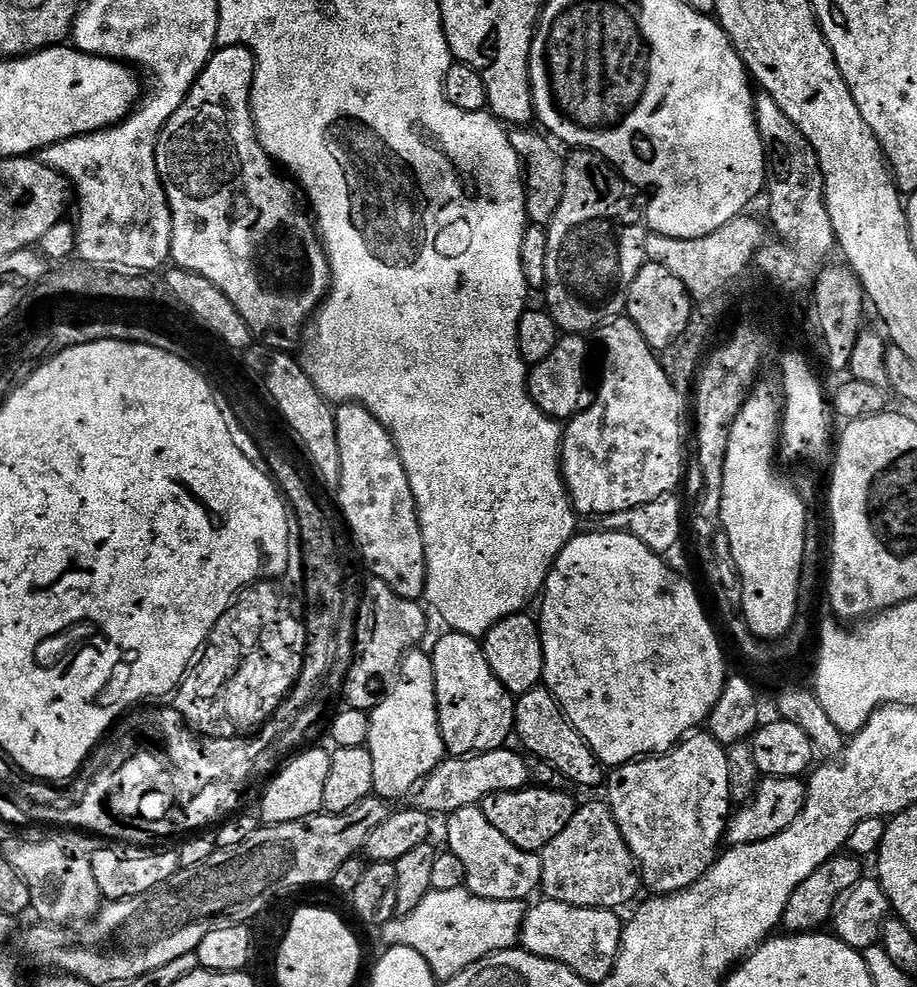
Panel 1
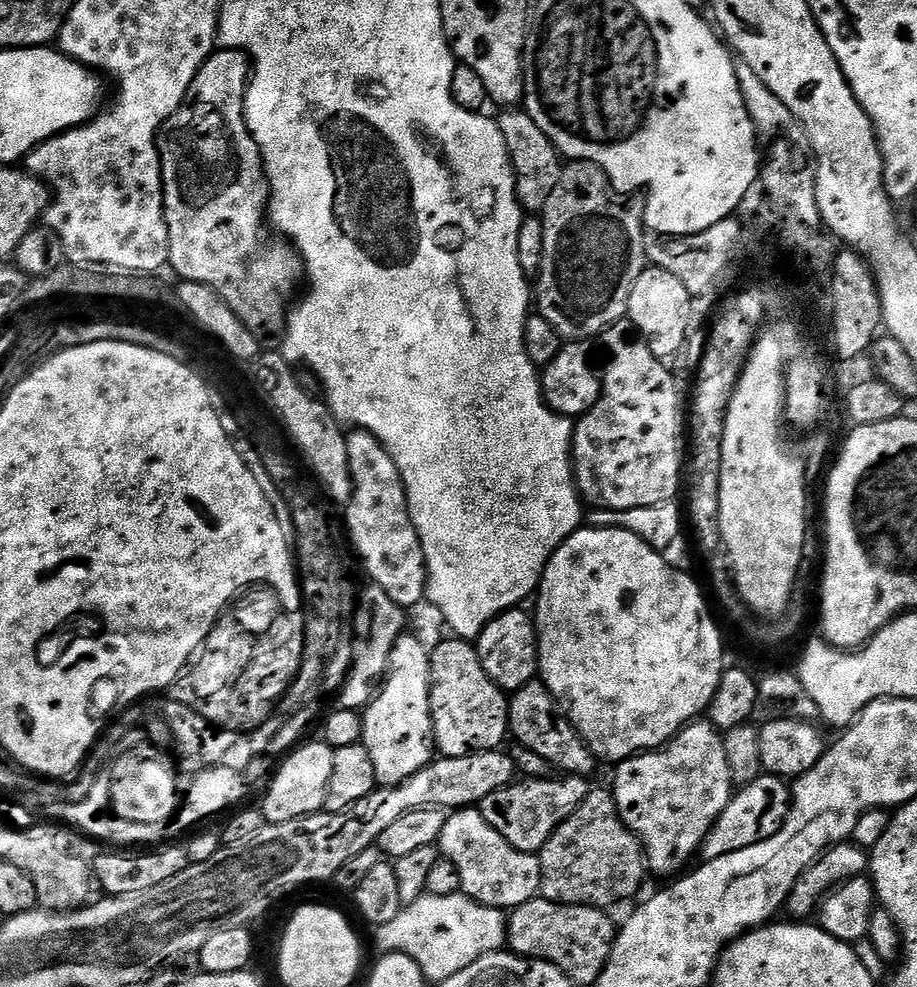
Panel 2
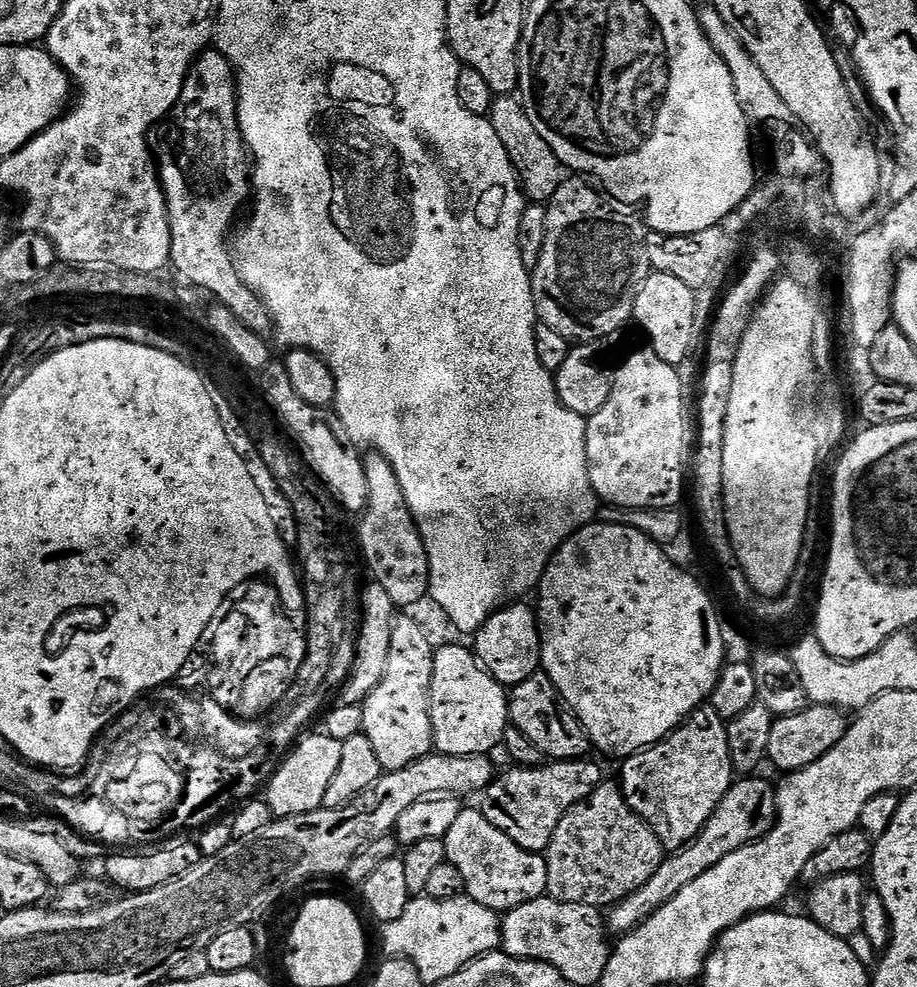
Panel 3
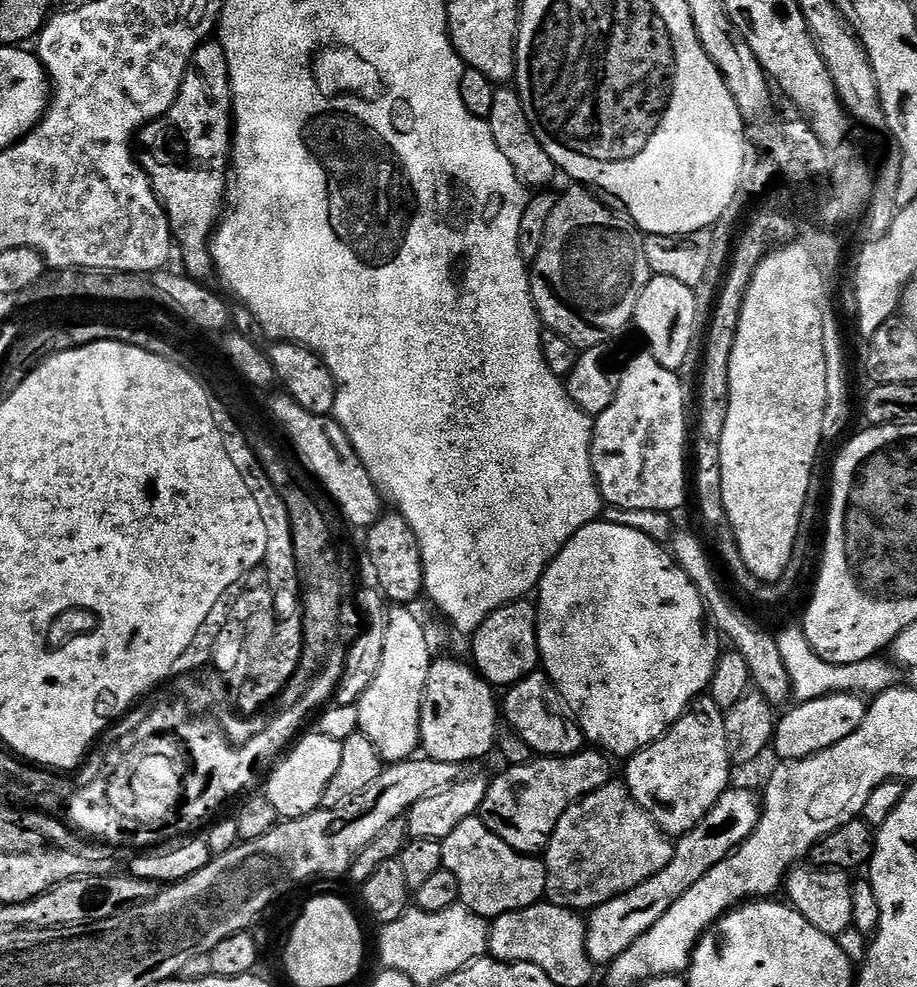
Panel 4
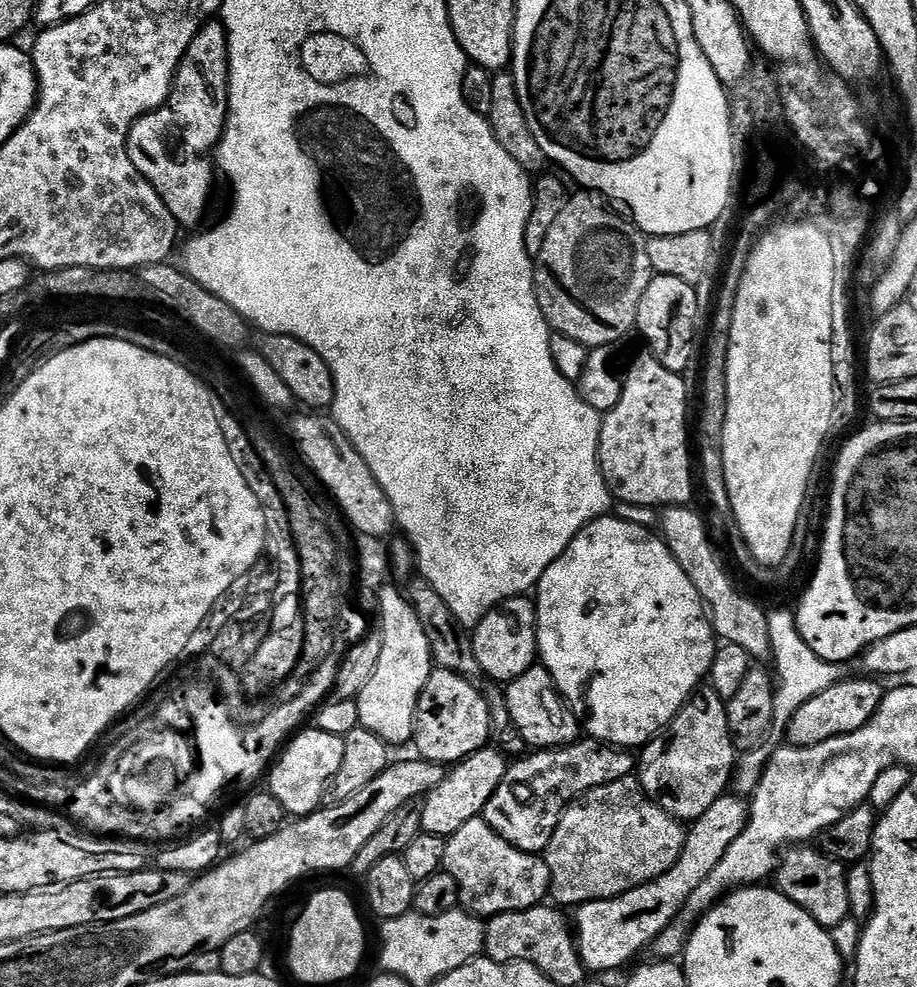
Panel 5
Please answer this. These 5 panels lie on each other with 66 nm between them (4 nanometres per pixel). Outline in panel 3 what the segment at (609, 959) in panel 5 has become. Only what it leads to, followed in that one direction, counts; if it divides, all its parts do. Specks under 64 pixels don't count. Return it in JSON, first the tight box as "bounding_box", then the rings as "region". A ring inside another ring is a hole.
{"bounding_box":[606,778,776,933],"region":[[[756,778],[737,779],[722,798],[722,802],[718,802],[714,814],[710,814],[706,826],[702,826],[700,833],[684,848],[665,855],[658,870],[654,870],[654,878],[650,878],[646,886],[634,890],[634,894],[620,901],[607,913],[606,924],[613,933],[634,931],[643,920],[650,918],[650,914],[654,914],[654,910],[670,902],[670,898],[674,898],[674,894],[678,894],[682,886],[690,886],[690,882],[706,874],[710,866],[718,866],[718,862],[722,862],[726,854],[734,854],[734,850],[742,850],[755,840],[761,840],[776,825],[774,784],[768,780],[752,779]]]}

